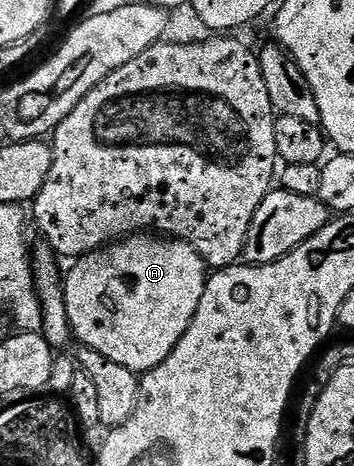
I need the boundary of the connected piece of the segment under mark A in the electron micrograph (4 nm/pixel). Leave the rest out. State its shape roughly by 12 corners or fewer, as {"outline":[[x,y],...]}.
{"outline":[[133,234],[63,281],[74,338],[143,374],[183,338],[208,267]]}

